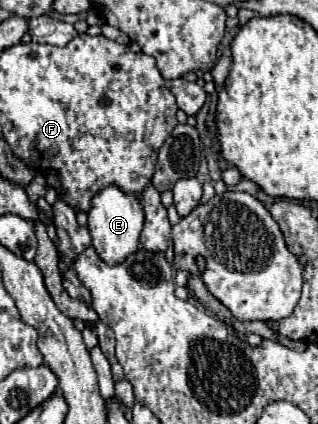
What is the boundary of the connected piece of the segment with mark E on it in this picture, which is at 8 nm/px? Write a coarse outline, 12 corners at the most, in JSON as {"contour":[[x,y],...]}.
{"contour":[[110,185],[92,199],[92,247],[108,265],[138,249],[140,197]]}

